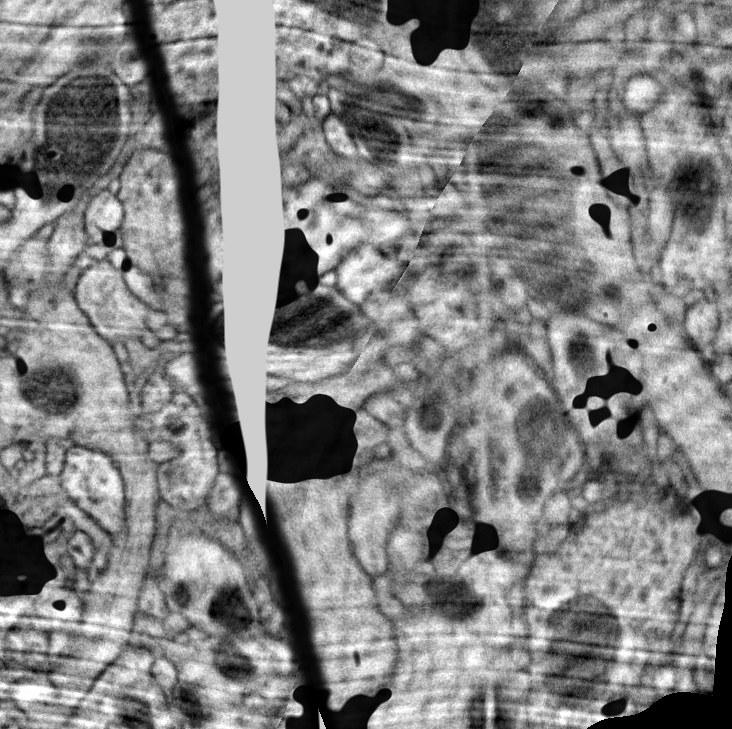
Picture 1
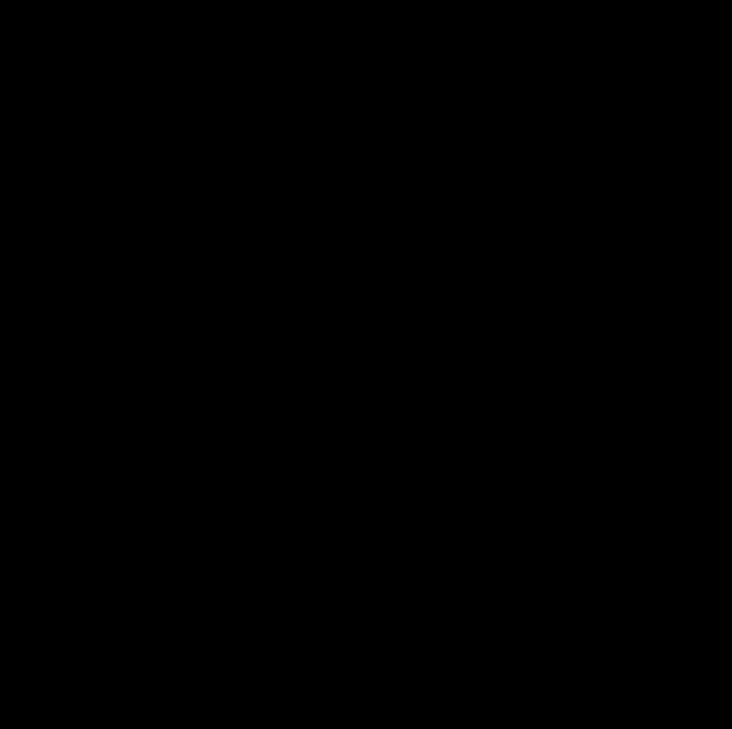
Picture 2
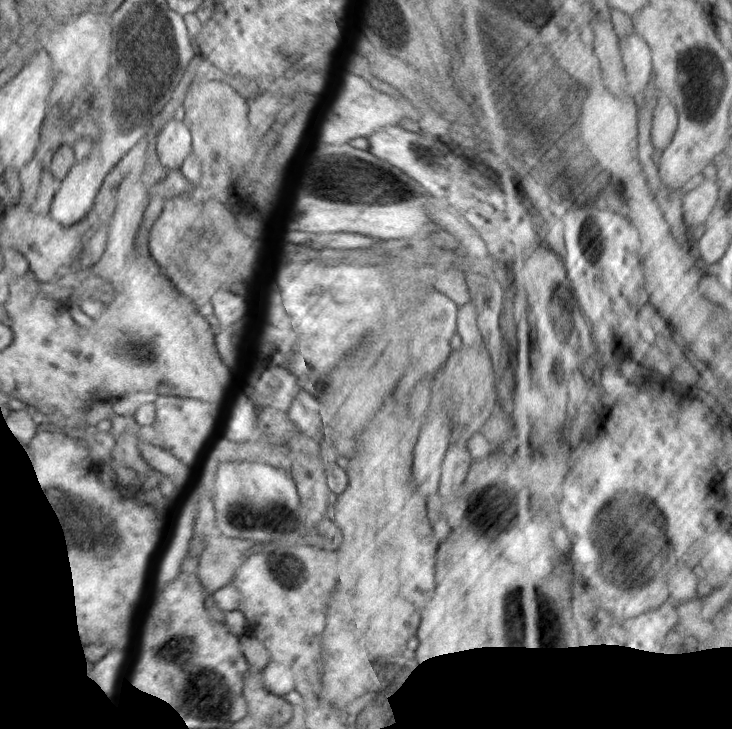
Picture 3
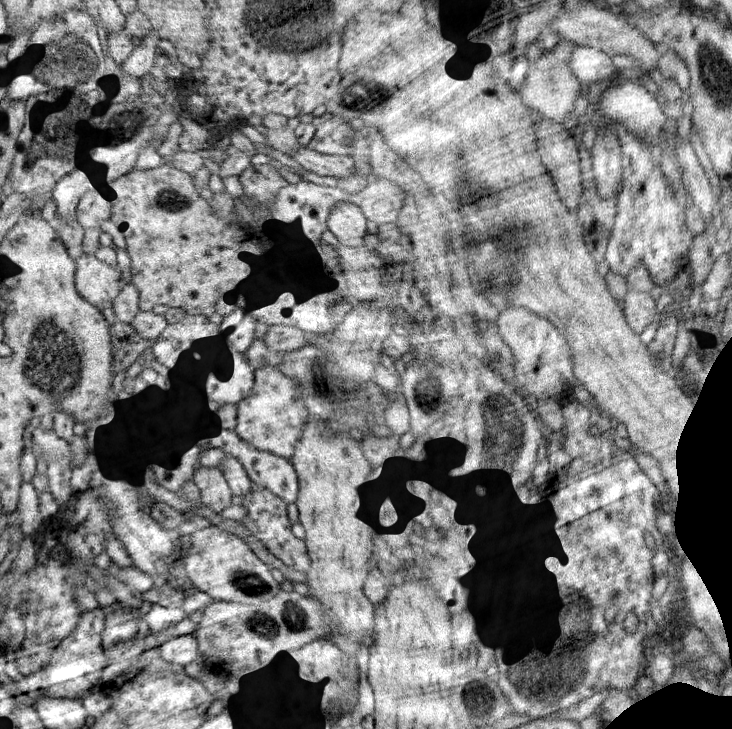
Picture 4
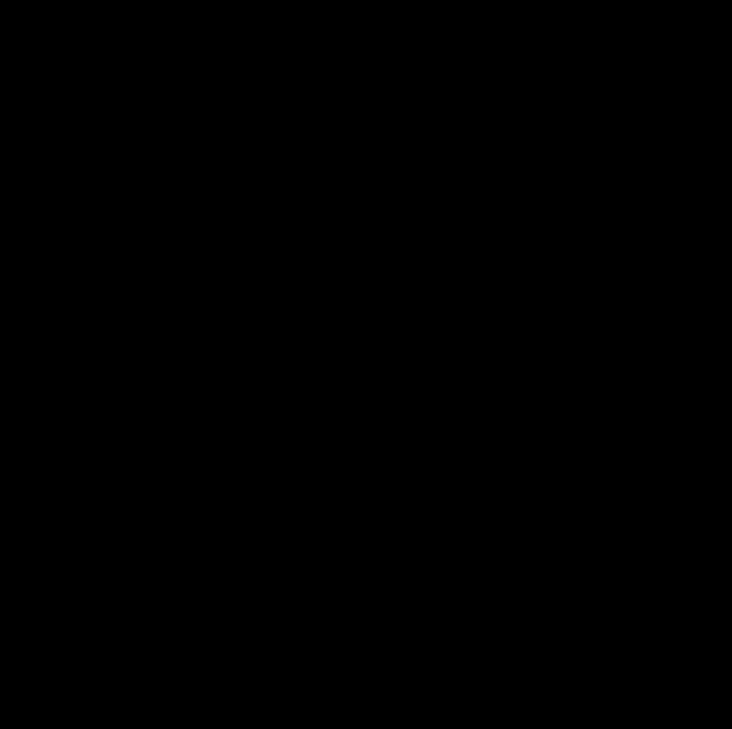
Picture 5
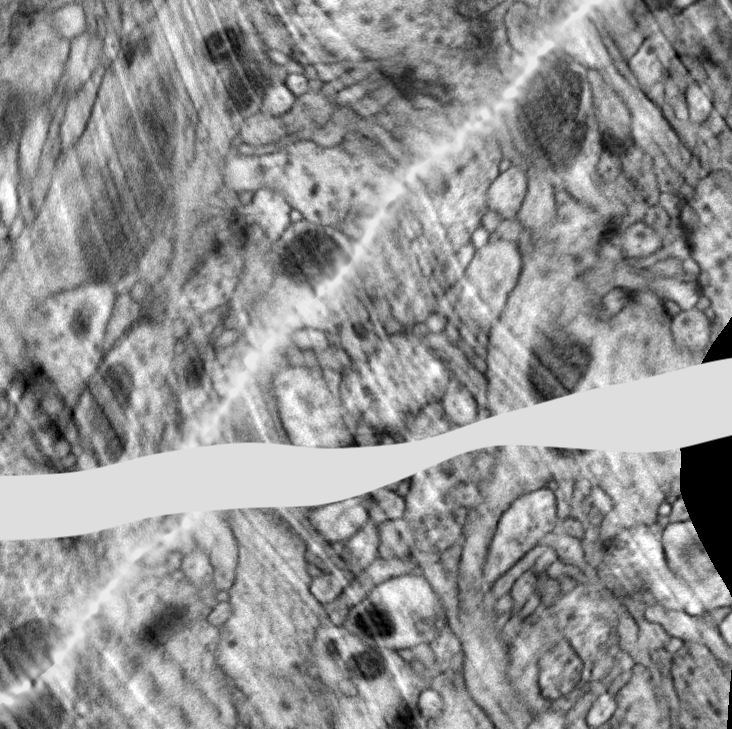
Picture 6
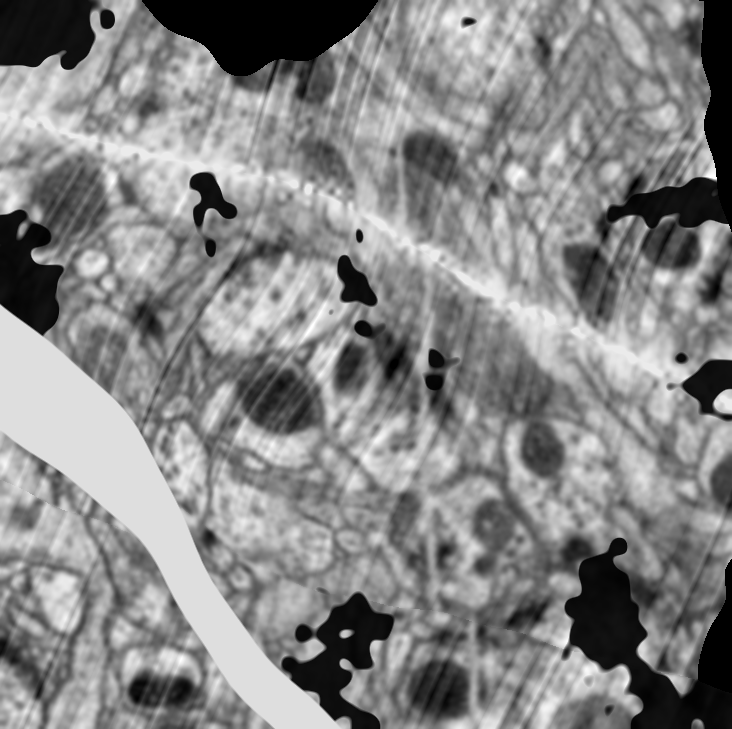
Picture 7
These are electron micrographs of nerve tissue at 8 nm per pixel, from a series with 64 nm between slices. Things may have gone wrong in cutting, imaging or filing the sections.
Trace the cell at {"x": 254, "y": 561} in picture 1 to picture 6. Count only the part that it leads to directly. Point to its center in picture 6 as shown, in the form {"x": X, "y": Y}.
{"x": 362, "y": 548}

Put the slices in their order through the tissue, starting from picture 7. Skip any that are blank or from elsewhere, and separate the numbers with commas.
7, 3, 1, 6, 4

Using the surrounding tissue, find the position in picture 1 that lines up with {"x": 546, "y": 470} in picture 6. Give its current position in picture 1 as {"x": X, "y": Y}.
{"x": 76, "y": 429}

